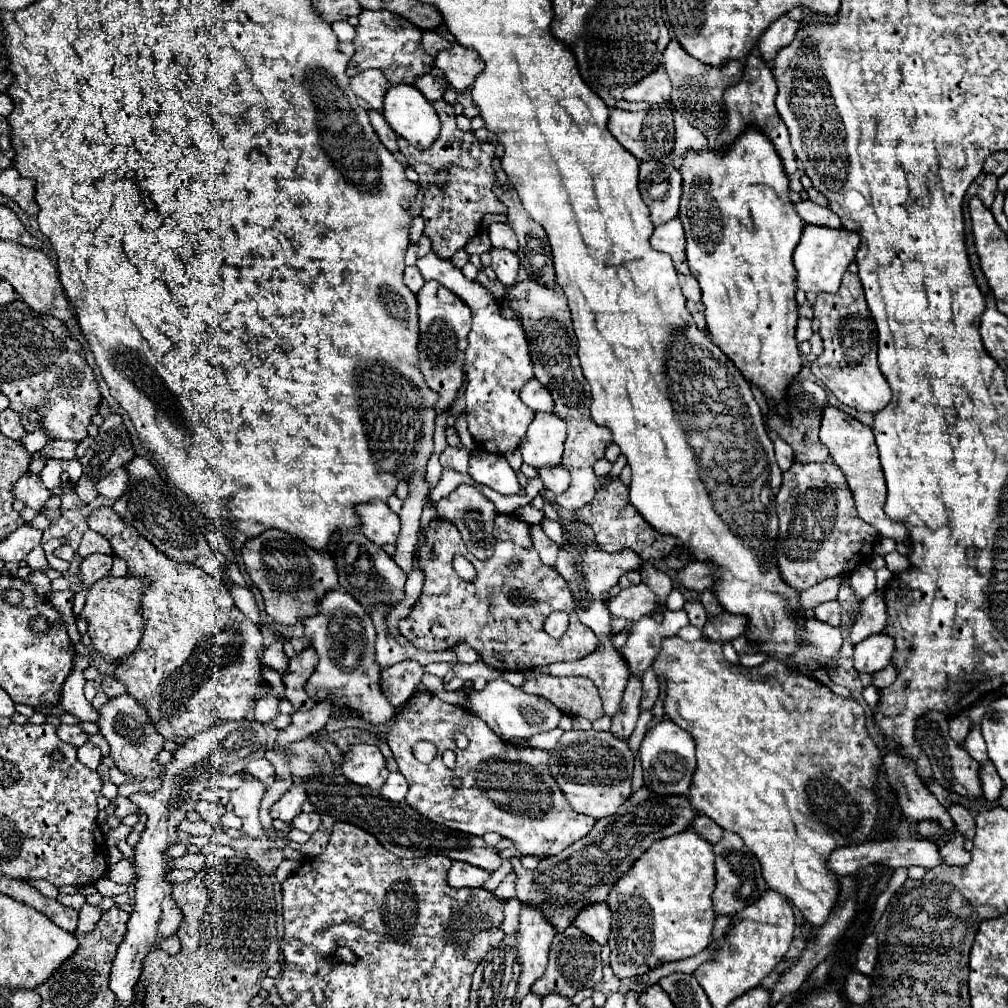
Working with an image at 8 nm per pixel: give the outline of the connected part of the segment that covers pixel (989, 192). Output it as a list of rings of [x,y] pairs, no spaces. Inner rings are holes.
[[[988,173],[986,177],[984,177],[984,181],[982,181],[982,185],[980,185],[980,189],[978,189],[978,197],[982,199],[982,203],[990,209],[992,207],[992,203],[994,203],[994,195],[996,195],[996,181],[998,181],[998,177],[996,175],[992,175],[992,173]]]

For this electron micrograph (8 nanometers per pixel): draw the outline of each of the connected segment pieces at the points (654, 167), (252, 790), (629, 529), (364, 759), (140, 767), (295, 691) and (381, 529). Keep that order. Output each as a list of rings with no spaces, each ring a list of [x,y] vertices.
[[[660,161],[640,163],[640,195],[650,209],[654,225],[662,225],[678,217],[678,203],[682,195],[680,171]]]
[[[248,775],[248,781],[230,793],[230,803],[234,805],[234,813],[242,819],[242,831],[254,839],[264,835],[264,827],[258,819],[258,809],[264,791],[266,791],[264,783]]]
[[[614,477],[606,487],[602,487],[588,505],[576,509],[576,517],[578,521],[592,525],[596,533],[596,541],[604,551],[616,551],[622,547],[630,547],[642,557],[664,559],[676,545],[676,537],[660,535],[652,525],[648,525],[644,517],[640,517],[640,513],[636,513],[636,507],[628,499],[628,487],[618,477]]]
[[[352,745],[344,755],[342,775],[348,777],[356,785],[364,785],[370,789],[380,789],[388,779],[390,771],[386,767],[386,757],[380,753],[376,745]]]
[[[124,693],[118,699],[110,699],[104,707],[100,707],[98,727],[110,745],[110,757],[114,765],[122,773],[132,775],[134,781],[160,779],[164,775],[164,765],[156,757],[164,749],[166,739],[156,731],[156,725],[152,723],[146,707],[140,705],[132,695]]]
[[[306,647],[302,653],[290,659],[288,673],[286,677],[282,677],[286,685],[286,699],[290,699],[298,711],[312,709],[312,705],[316,703],[316,699],[310,699],[310,695],[306,693],[306,681],[316,669],[316,665],[318,665],[318,655],[314,653],[312,647]]]
[[[382,501],[362,503],[356,507],[362,519],[360,531],[376,545],[396,545],[400,537],[400,519],[390,507]]]

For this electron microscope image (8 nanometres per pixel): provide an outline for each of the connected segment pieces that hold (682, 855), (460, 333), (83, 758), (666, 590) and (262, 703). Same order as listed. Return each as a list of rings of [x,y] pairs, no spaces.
[[[692,829],[684,831],[684,833],[678,833],[678,835],[672,835],[670,839],[664,839],[664,841],[656,841],[656,845],[652,845],[652,849],[648,849],[648,853],[644,853],[644,857],[640,857],[636,861],[636,865],[612,887],[612,893],[608,895],[608,905],[612,909],[612,937],[608,941],[612,953],[610,953],[610,967],[614,971],[616,977],[620,979],[626,979],[626,977],[638,977],[638,975],[646,975],[648,971],[652,971],[658,963],[658,959],[662,961],[680,961],[680,959],[688,959],[696,953],[700,953],[702,949],[708,947],[708,943],[712,941],[712,929],[714,929],[714,921],[716,921],[716,913],[714,913],[714,903],[712,903],[712,893],[714,893],[714,887],[716,887],[716,881],[714,881],[714,849],[708,841],[704,841],[698,833],[694,833]]]
[[[426,281],[418,291],[418,317],[420,317],[420,371],[424,373],[428,385],[440,393],[436,411],[448,409],[462,385],[462,365],[466,351],[466,335],[472,321],[472,311],[468,305],[456,297],[450,289],[436,281]]]
[[[86,743],[86,745],[78,747],[78,759],[80,759],[80,763],[86,765],[88,769],[98,769],[102,755],[100,755],[100,749],[98,749],[96,745]]]
[[[642,563],[640,565],[640,575],[644,581],[648,581],[648,587],[656,593],[658,597],[658,605],[656,605],[656,611],[652,613],[652,619],[656,623],[662,623],[664,619],[664,611],[666,611],[666,597],[670,595],[672,591],[672,579],[664,573],[664,571],[658,571],[654,569],[650,563]]]
[[[274,695],[262,697],[260,701],[256,701],[254,715],[256,715],[256,721],[258,721],[258,723],[262,723],[262,725],[272,723],[272,717],[276,717],[276,715],[278,715],[278,699],[276,699]]]

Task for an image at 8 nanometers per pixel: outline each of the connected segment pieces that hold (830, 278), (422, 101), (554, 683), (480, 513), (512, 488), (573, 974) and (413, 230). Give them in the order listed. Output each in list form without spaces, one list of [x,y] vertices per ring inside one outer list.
[[[804,225],[802,239],[794,251],[794,267],[798,271],[796,287],[812,293],[838,293],[842,275],[848,265],[856,259],[856,251],[860,247],[860,237],[848,229],[830,229],[818,225]]]
[[[414,85],[390,87],[384,97],[384,117],[390,127],[412,145],[426,149],[440,133],[440,119],[432,103]]]
[[[536,675],[524,679],[520,689],[552,701],[562,713],[572,717],[584,717],[588,721],[604,717],[598,689],[588,677]]]
[[[458,485],[448,497],[436,503],[436,511],[438,511],[438,517],[444,517],[446,521],[452,521],[458,527],[468,551],[476,559],[488,559],[494,553],[496,539],[492,535],[492,529],[494,529],[494,519],[498,511],[496,511],[496,505],[488,497],[484,497],[478,489],[474,489],[472,485]]]
[[[476,449],[470,461],[470,475],[474,481],[488,485],[490,489],[502,495],[516,495],[520,491],[520,483],[512,467],[504,457],[496,457]]]
[[[570,925],[564,933],[556,933],[550,949],[550,961],[548,961],[546,973],[532,985],[532,993],[540,993],[540,995],[562,993],[566,997],[574,997],[580,989],[594,987],[602,979],[600,951],[602,947],[574,925]]]
[[[417,216],[412,221],[409,229],[410,244],[417,243],[422,236],[424,230],[424,221],[421,216]]]

